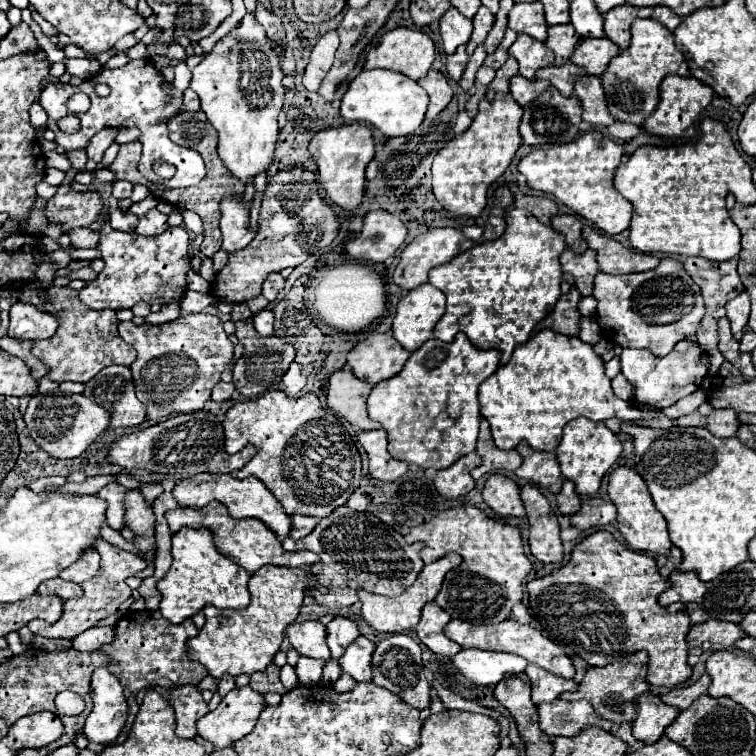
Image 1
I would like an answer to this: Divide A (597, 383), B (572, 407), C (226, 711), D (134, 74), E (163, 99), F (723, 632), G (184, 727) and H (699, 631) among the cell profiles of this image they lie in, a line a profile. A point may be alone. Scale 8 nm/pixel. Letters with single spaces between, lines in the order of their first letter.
A B
C
D E
F H
G

